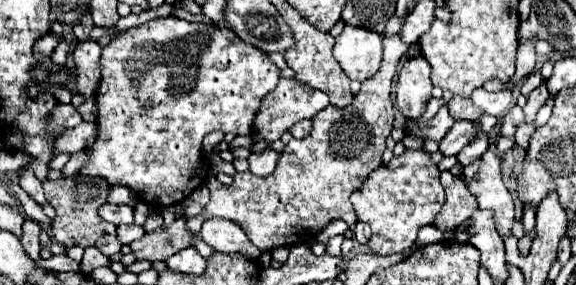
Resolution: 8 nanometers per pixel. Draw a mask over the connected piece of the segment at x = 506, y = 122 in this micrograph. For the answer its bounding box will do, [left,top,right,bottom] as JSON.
[499,106,523,136]

